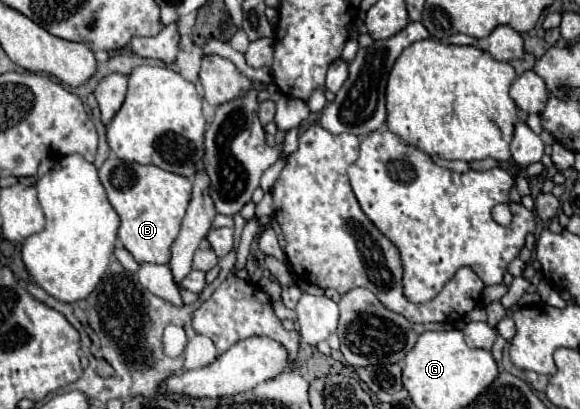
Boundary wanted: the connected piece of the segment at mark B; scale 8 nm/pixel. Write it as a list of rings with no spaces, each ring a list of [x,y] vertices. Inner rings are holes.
[[[109,156],[103,162],[103,166],[99,168],[99,180],[107,192],[111,206],[121,218],[119,240],[131,252],[131,256],[139,264],[167,264],[171,258],[171,244],[179,234],[181,220],[191,200],[191,180],[157,166],[125,162],[115,156]]]

